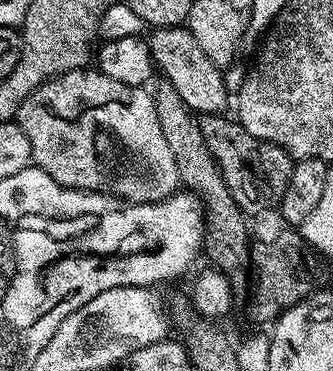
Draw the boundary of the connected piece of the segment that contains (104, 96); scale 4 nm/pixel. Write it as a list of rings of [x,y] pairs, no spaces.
[[[97,69],[66,71],[64,75],[48,79],[36,91],[29,93],[29,97],[25,97],[25,101],[19,106],[17,122],[25,137],[29,137],[34,166],[49,173],[49,177],[53,177],[53,181],[57,181],[62,187],[72,187],[78,191],[100,191],[106,195],[116,195],[119,199],[128,199],[130,203],[156,203],[167,198],[180,186],[177,161],[173,161],[173,149],[169,149],[169,141],[165,141],[165,136],[161,133],[161,121],[157,121],[157,109],[151,100],[151,91],[143,87],[121,85],[121,81],[113,81],[113,77],[105,77]]]

